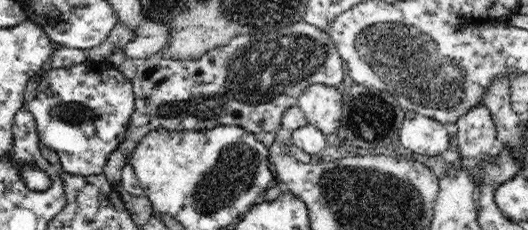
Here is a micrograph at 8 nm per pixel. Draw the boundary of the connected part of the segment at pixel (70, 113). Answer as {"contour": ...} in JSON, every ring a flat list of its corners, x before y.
{"contour":[[85,61,65,68,46,68,37,95,26,104,35,117,40,141,57,152,59,164,72,175,103,173,107,157,119,147,134,113,133,84,119,69]]}

